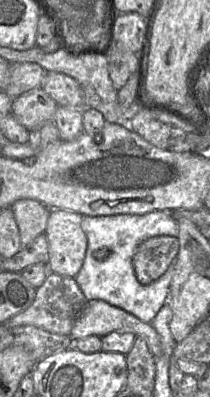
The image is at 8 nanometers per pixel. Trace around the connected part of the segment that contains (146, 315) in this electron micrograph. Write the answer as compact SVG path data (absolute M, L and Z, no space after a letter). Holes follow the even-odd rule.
M153 211L143 215L82 217L82 229L87 236L88 246L83 266L74 278L88 301L106 301L145 323L152 323L159 310L168 301L170 284L175 271L175 260L158 280L149 285L142 285L135 275L133 256L136 248L148 238L155 236L178 237L179 226L171 212ZM99 249L109 250L108 257L103 261L96 260L93 255Z

